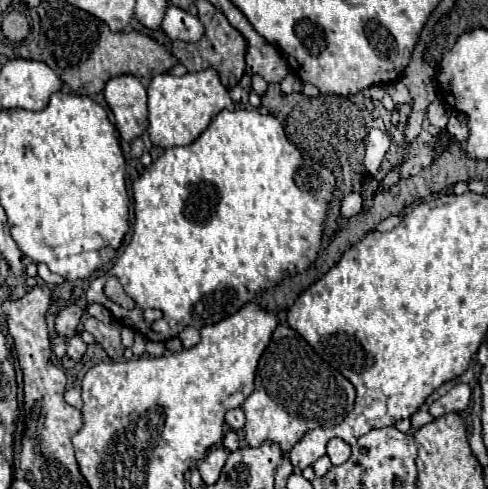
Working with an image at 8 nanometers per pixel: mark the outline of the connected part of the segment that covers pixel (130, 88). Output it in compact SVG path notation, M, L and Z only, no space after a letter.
M119 75L107 81L105 101L115 117L123 141L133 141L147 127L147 91L135 75Z

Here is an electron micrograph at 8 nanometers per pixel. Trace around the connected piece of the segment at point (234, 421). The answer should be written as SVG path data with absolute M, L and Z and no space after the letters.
M239 407L239 409L231 409L231 411L225 415L225 423L227 423L231 429L235 429L235 431L243 429L243 427L245 427L245 413L243 413L243 409L241 409L241 407Z

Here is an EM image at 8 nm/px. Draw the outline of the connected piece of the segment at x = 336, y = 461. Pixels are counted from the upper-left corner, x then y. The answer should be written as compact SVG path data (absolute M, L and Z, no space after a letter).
M331 439L327 443L327 455L333 465L341 465L351 457L351 447L343 439Z

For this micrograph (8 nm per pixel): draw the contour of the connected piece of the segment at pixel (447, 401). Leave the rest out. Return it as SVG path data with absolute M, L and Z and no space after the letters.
M457 383L453 389L449 389L443 397L439 397L437 401L433 401L429 405L429 413L433 417L441 417L447 413L459 413L469 405L471 399L471 389L465 383Z

